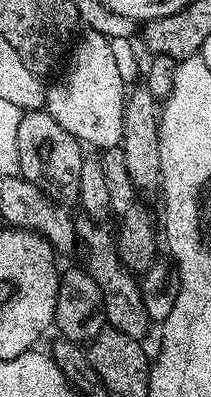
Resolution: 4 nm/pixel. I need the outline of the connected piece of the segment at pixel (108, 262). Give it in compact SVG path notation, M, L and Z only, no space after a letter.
M106 222L97 223L92 227L96 228L90 228L86 232L86 244L90 249L86 252L84 264L92 274L92 278L96 278L96 282L102 291L102 306L106 323L113 331L123 332L135 338L142 338L142 335L152 327L152 321L148 311L144 308L139 281L129 271L124 270L122 262L119 260L112 228L110 230Z

